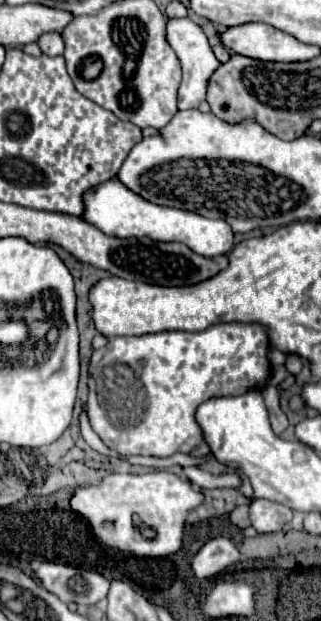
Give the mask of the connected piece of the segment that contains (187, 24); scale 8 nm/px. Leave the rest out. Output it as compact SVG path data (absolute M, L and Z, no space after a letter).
M188 17L184 19L170 19L168 21L168 43L172 45L172 49L176 51L180 63L182 63L182 83L178 89L178 109L196 109L200 105L200 101L206 99L206 87L208 87L208 79L210 75L218 69L216 65L216 57L212 53L212 47L204 35L204 31L192 23Z

